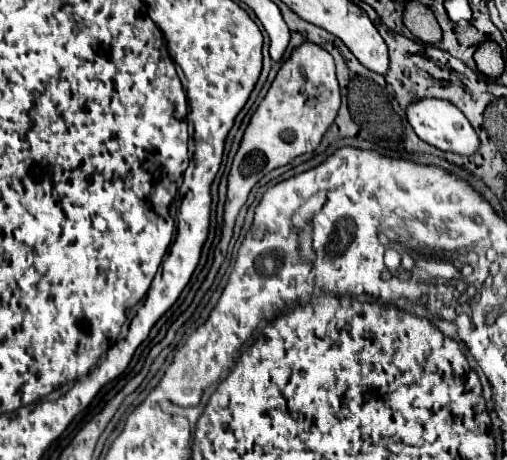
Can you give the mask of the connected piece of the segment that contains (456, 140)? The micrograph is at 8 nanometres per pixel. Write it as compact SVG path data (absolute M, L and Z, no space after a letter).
M420 99L420 101L412 103L412 105L408 105L406 115L408 115L408 123L416 131L416 135L422 141L426 141L426 143L430 143L430 145L434 145L434 147L438 147L442 151L452 151L452 153L460 153L460 155L472 155L480 145L478 135L472 129L470 121L464 117L464 113L456 105L452 105L452 103L444 101L444 99Z

